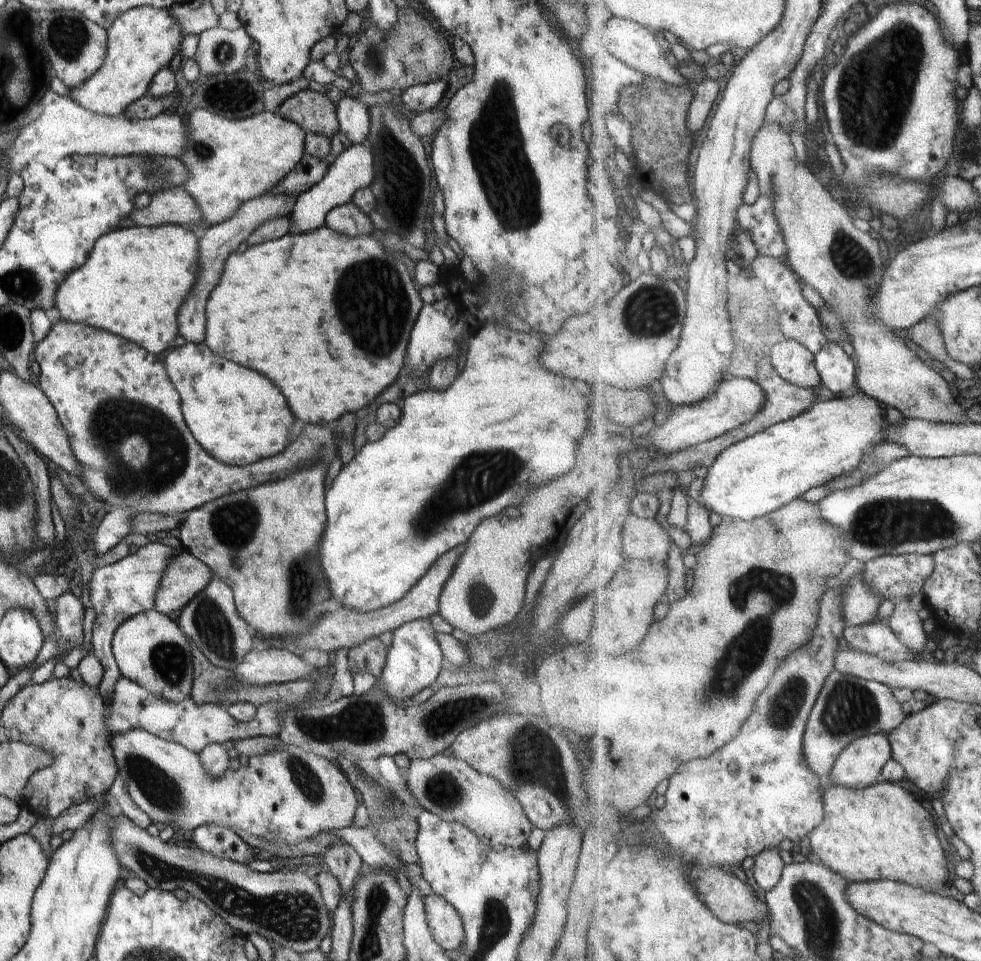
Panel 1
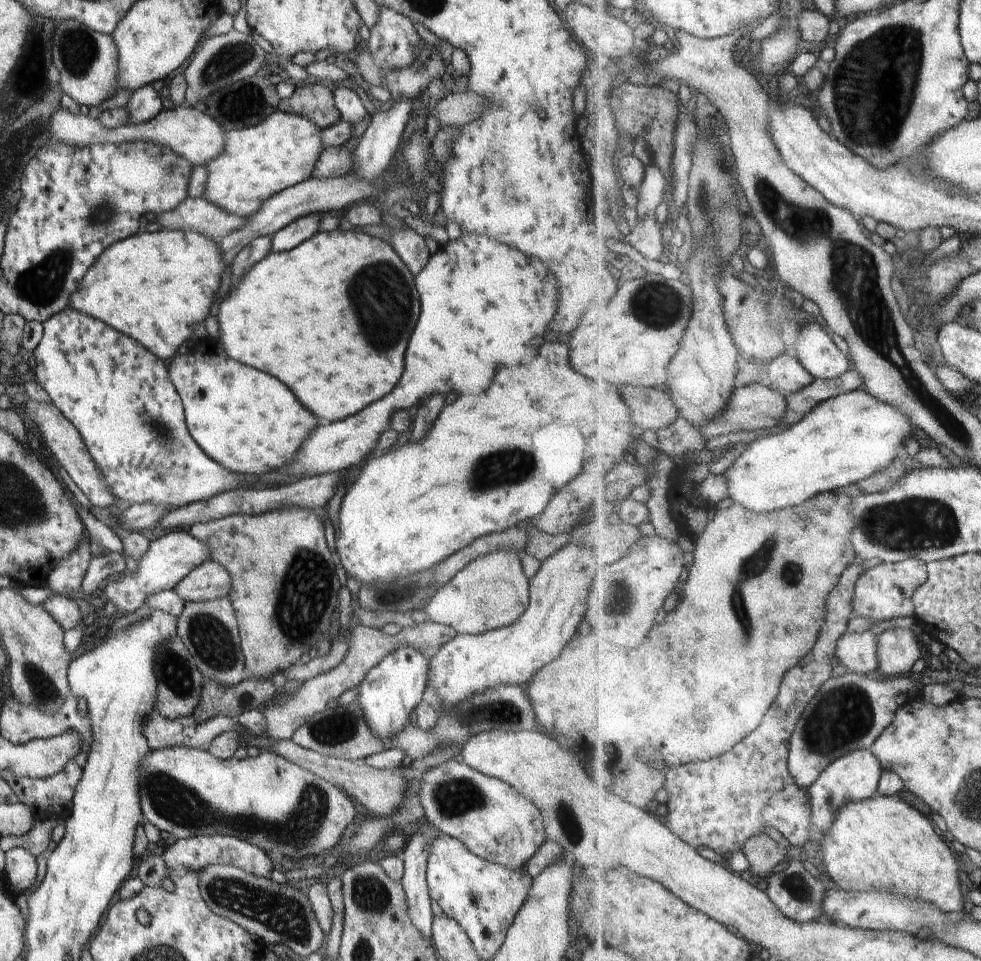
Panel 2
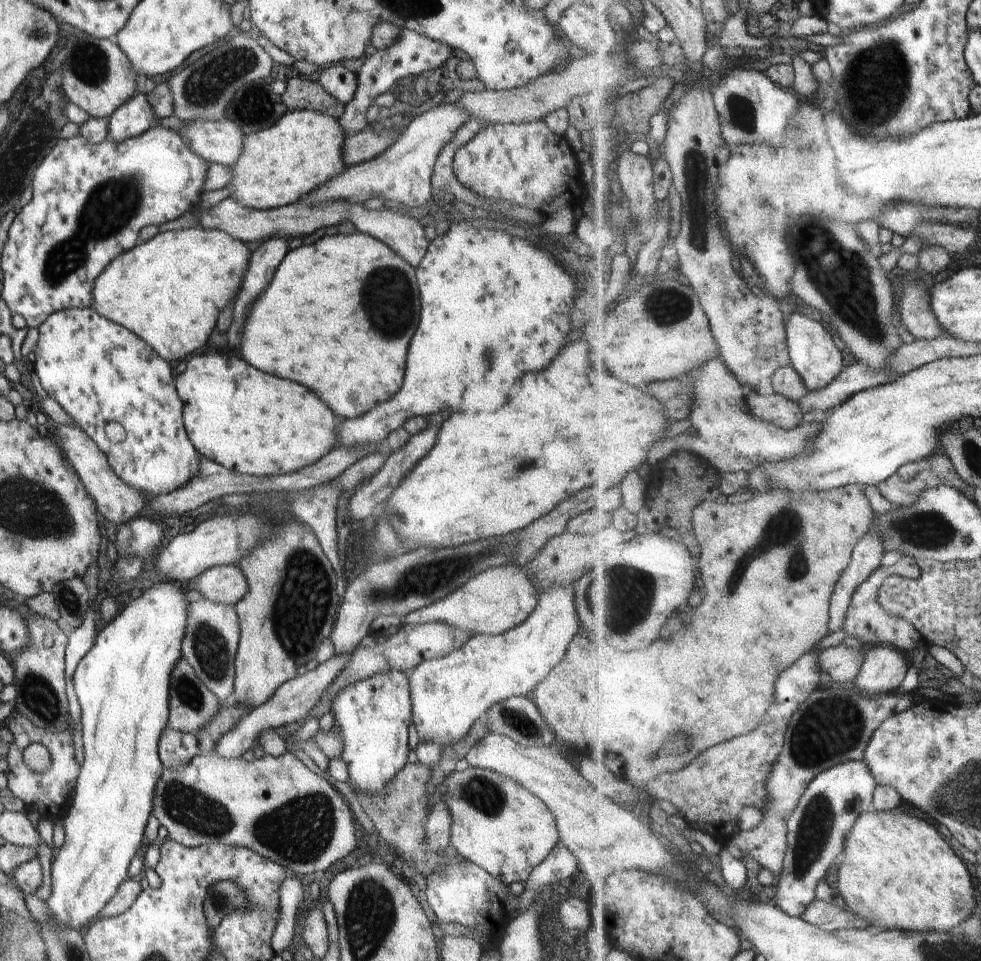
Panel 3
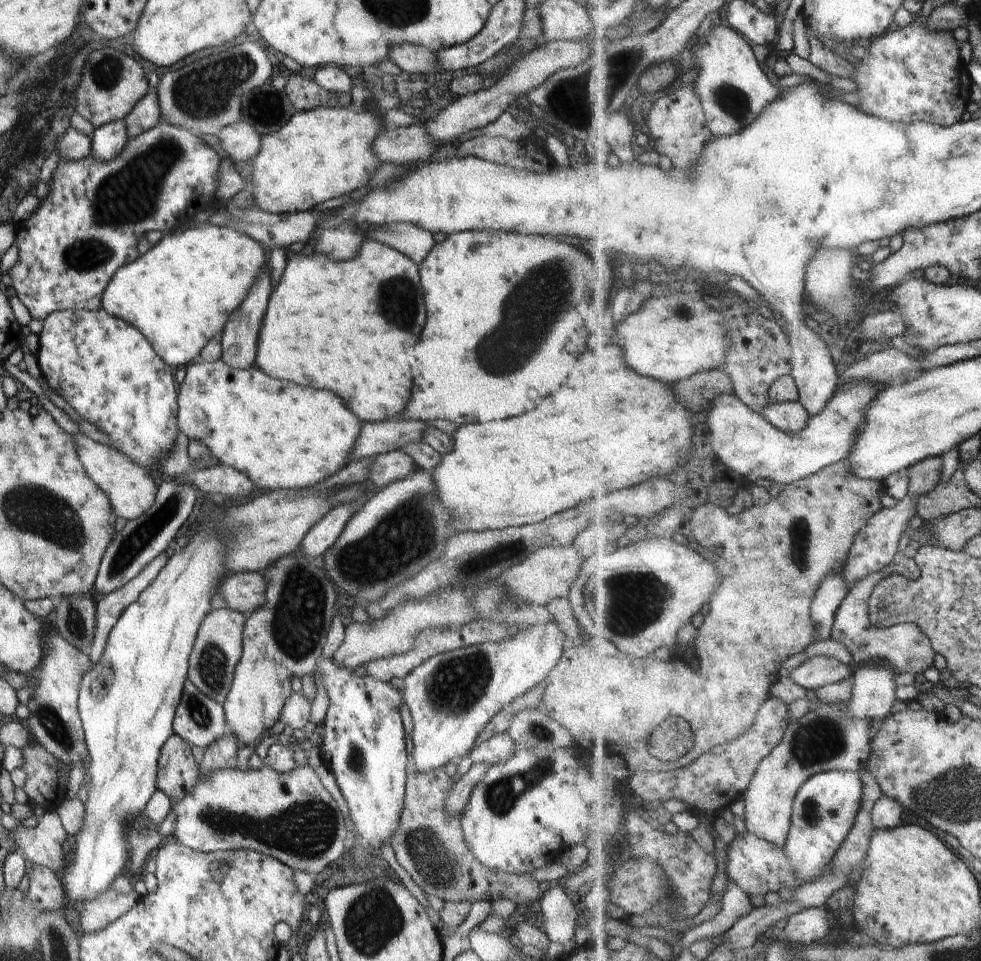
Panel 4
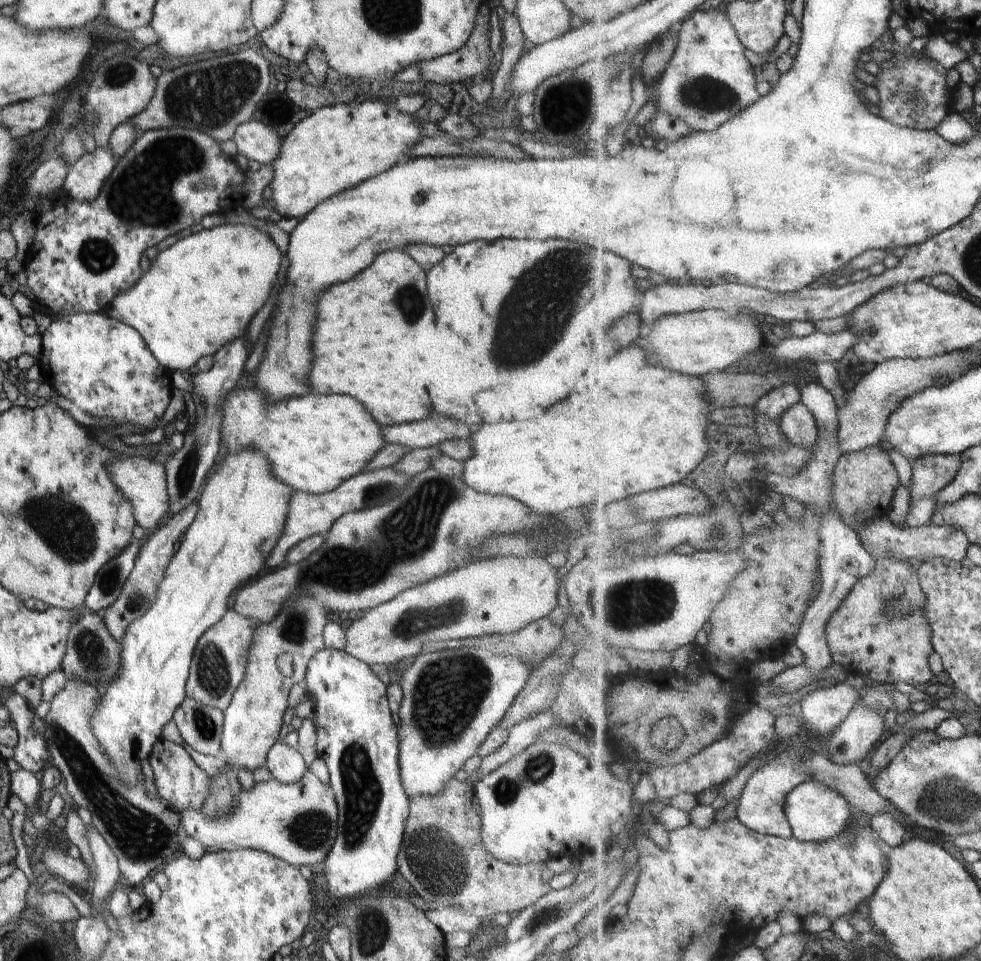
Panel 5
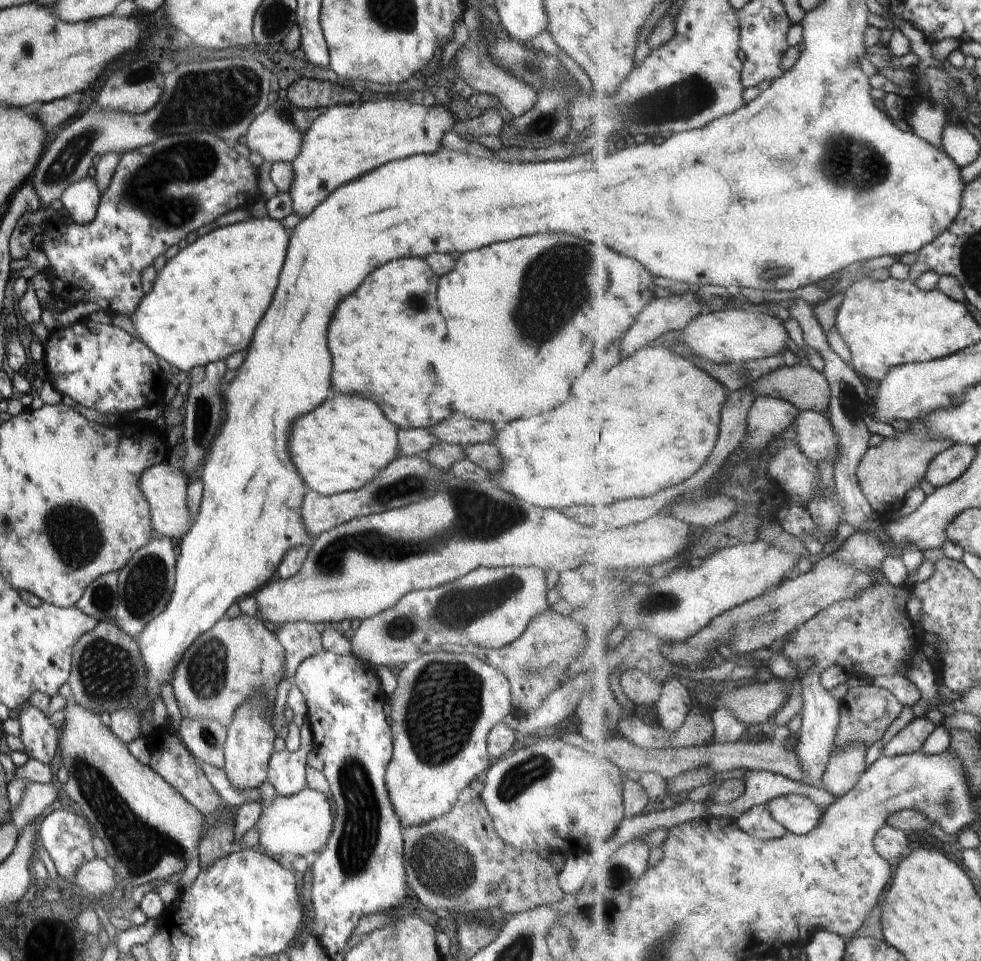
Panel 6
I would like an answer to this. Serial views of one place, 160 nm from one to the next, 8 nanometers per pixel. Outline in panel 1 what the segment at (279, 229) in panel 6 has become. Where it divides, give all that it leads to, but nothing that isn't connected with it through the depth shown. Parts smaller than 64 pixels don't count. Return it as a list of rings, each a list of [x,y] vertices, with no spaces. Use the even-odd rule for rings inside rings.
[[[178,225],[118,228],[102,235],[95,242],[88,260],[71,272],[58,287],[53,318],[86,323],[111,332],[131,340],[156,356],[166,352],[179,334],[179,308],[191,294],[199,275],[201,256],[198,241],[199,238],[190,228]]]

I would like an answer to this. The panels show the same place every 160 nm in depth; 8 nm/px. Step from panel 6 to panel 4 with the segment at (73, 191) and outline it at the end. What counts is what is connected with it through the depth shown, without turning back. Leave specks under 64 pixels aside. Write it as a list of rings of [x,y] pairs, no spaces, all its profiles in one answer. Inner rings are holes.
[[[123,120],[108,123],[97,128],[92,134],[89,156],[93,159],[111,161],[125,147],[127,140],[127,132]]]

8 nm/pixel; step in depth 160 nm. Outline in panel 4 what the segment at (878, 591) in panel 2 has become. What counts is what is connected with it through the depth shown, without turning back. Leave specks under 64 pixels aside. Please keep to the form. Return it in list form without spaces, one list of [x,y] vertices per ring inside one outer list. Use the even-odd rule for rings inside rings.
[[[899,553],[892,564],[889,564],[882,572],[868,575],[854,582],[848,598],[840,607],[836,617],[833,638],[848,648],[856,667],[886,666],[894,668],[898,675],[904,672],[914,675],[924,674],[928,668],[934,666],[937,653],[927,632],[914,623],[900,623],[893,627],[882,628],[872,622],[870,600],[875,594],[876,587],[890,575],[904,575],[916,580],[922,578],[923,568],[915,558]]]

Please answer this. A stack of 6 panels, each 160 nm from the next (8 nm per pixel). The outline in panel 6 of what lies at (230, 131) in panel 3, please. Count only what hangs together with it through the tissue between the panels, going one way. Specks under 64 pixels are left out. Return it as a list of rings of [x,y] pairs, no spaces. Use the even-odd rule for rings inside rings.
[[[273,108],[257,116],[245,135],[249,150],[273,164],[291,163],[303,143],[303,132]]]

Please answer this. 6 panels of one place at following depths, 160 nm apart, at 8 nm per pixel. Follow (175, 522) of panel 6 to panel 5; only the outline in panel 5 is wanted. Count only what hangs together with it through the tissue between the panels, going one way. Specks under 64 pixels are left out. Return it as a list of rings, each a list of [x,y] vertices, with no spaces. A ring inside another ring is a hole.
[[[116,456],[108,465],[112,482],[127,496],[138,525],[149,532],[157,531],[167,523],[171,508],[167,493],[167,478],[164,467],[153,459]]]

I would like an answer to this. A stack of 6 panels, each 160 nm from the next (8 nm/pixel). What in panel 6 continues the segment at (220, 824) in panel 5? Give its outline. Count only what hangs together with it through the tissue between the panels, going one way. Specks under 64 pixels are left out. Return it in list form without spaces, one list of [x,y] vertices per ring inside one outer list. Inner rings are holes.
[[[304,788],[298,794],[281,797],[276,794],[271,806],[263,808],[262,814],[254,826],[259,830],[259,844],[273,858],[289,856],[306,857],[314,852],[322,852],[326,848],[329,836],[333,831],[333,802],[319,790]]]

